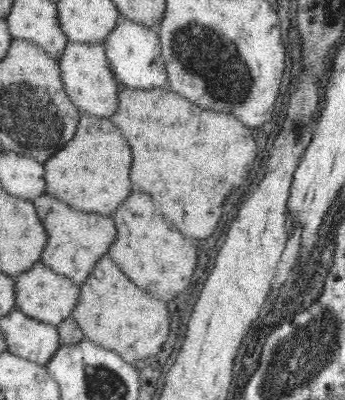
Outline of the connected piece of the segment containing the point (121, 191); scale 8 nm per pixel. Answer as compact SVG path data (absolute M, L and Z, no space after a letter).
M80 113L77 134L60 151L53 154L43 163L46 192L57 197L66 205L87 213L97 213L103 216L112 216L119 208L119 202L127 198L131 192L129 168L131 168L131 148L119 127L109 118L97 117L92 114Z

